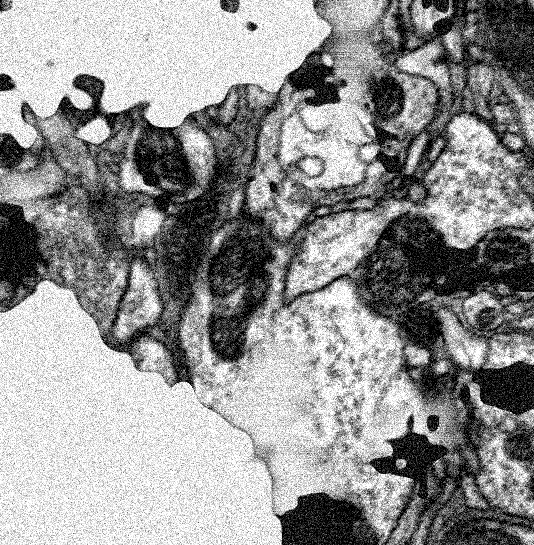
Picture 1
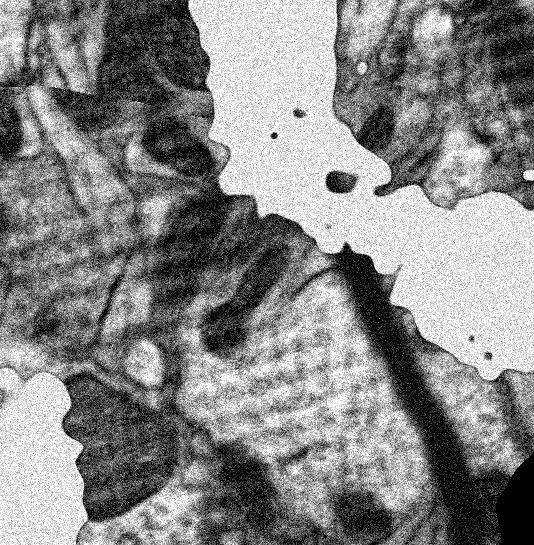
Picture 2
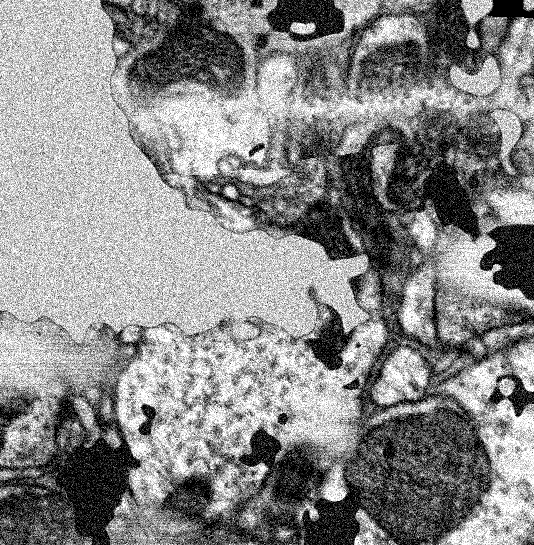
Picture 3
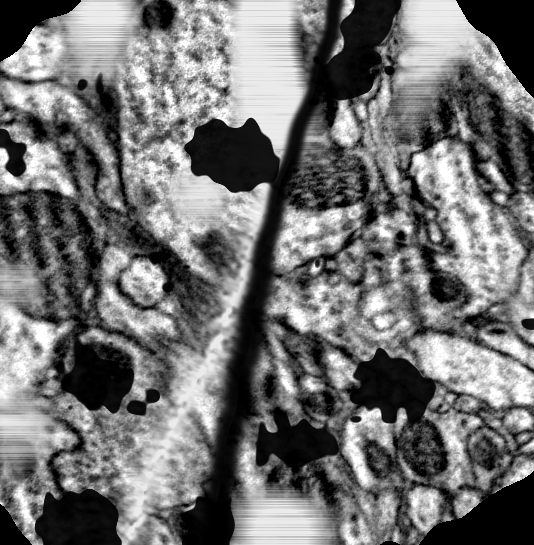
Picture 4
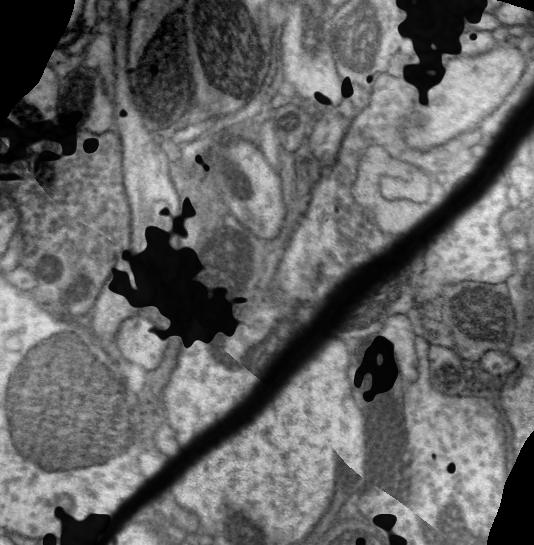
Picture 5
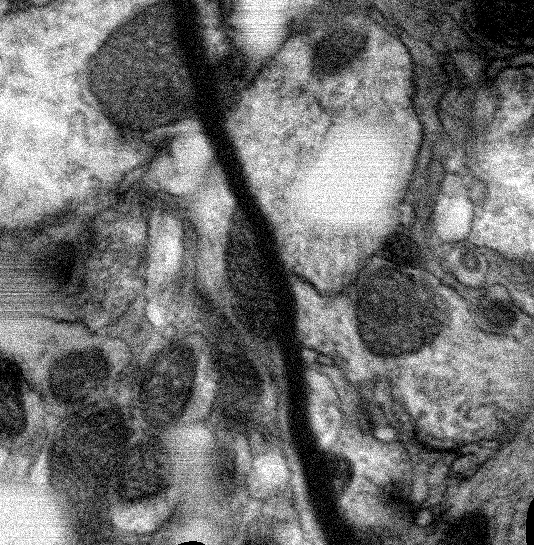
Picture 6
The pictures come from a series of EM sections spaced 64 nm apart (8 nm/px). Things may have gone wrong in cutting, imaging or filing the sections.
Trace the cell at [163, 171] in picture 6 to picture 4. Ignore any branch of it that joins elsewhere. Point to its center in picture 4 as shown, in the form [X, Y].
[143, 282]

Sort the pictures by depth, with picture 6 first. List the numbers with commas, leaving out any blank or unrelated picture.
6, 3, 1, 2, 5, 4

